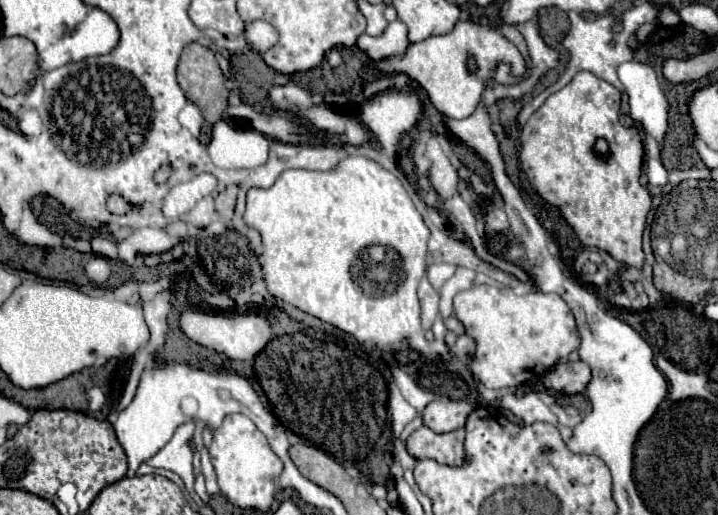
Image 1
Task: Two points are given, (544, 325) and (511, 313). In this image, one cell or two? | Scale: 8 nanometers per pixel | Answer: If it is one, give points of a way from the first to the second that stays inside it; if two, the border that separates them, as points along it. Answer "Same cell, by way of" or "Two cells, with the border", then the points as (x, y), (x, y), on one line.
Same cell, by way of (527, 316)

